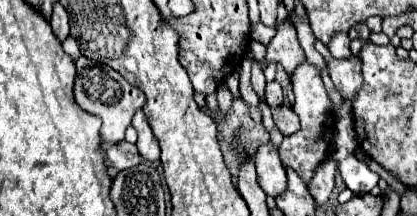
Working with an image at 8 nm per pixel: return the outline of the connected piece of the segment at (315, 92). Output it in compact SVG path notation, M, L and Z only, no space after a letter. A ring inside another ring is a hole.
M304 60L292 74L292 92L296 96L294 112L300 116L300 130L286 136L278 148L280 160L286 168L292 168L304 182L310 182L314 170L318 164L326 160L326 156L332 150L332 136L334 136L334 114L332 114L332 104L326 94L326 88L320 80L320 72L316 66L312 66L308 60Z

